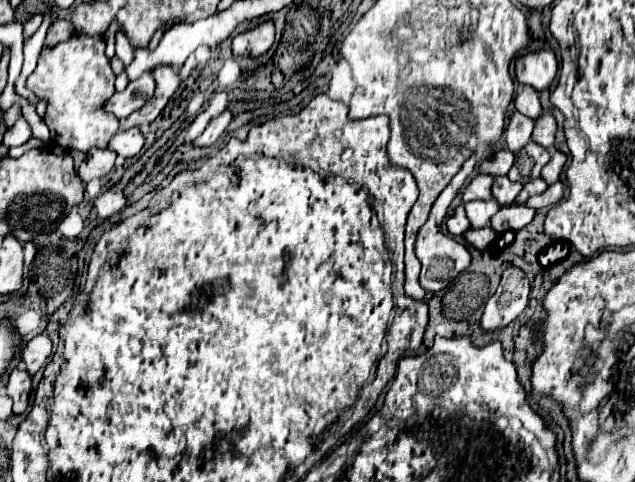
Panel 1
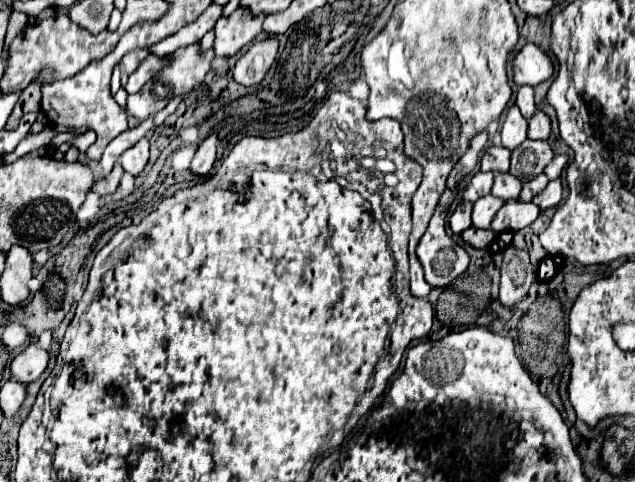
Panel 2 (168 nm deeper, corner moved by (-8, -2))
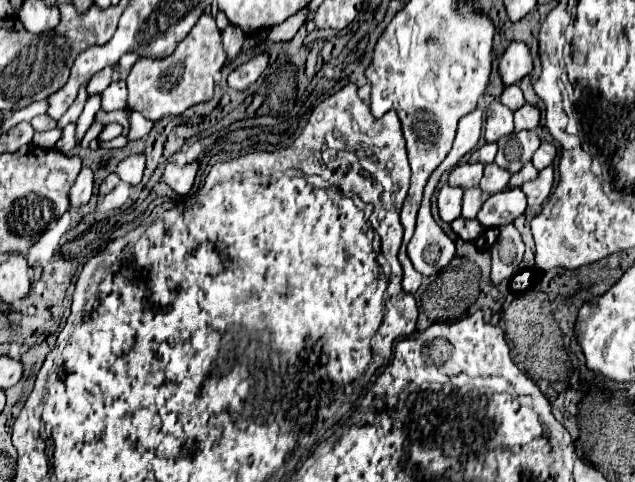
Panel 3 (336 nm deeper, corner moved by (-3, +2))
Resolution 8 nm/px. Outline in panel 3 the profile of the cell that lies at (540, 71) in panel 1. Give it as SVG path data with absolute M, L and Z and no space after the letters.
M512 42L500 58L500 74L506 86L520 82L534 70L530 48L524 42Z

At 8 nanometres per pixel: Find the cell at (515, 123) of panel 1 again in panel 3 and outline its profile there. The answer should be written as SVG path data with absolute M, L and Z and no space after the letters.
M498 100L492 102L486 110L486 124L484 124L486 142L498 142L502 136L510 136L512 132L514 132L512 110Z

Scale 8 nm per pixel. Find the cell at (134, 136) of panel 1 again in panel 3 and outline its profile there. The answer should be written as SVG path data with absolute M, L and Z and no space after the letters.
M132 154L132 156L124 158L124 160L118 164L116 174L118 174L124 182L128 182L128 184L138 184L138 182L142 180L144 164L146 164L144 154Z

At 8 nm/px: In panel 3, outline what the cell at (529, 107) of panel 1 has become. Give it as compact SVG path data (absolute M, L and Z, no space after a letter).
M514 84L514 86L506 86L506 90L502 92L502 98L500 98L500 102L502 104L506 104L512 112L516 112L518 108L522 108L524 106L524 96L522 96L522 90L518 88L518 84Z

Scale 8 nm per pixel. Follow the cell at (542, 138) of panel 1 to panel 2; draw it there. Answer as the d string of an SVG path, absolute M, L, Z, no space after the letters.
M537 110L531 118L529 118L529 130L527 130L527 138L531 140L547 140L551 132L551 120L547 118L547 114L543 114L541 110Z

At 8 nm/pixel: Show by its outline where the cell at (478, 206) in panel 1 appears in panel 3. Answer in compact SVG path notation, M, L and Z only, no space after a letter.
M470 188L464 190L464 202L462 202L462 216L466 220L474 220L482 208L482 204L488 200L490 194L482 192L480 188Z

